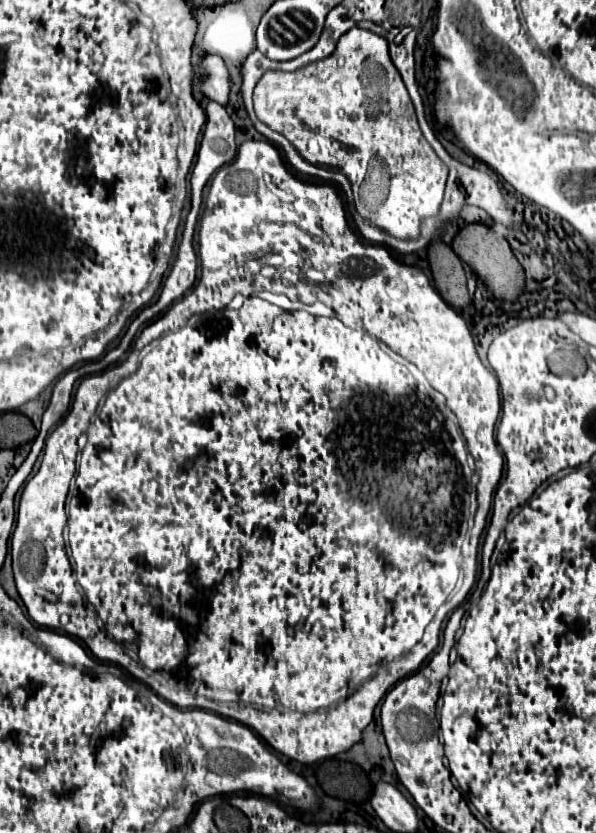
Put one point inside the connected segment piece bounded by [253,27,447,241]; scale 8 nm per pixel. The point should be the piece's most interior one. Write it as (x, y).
(350, 111)

